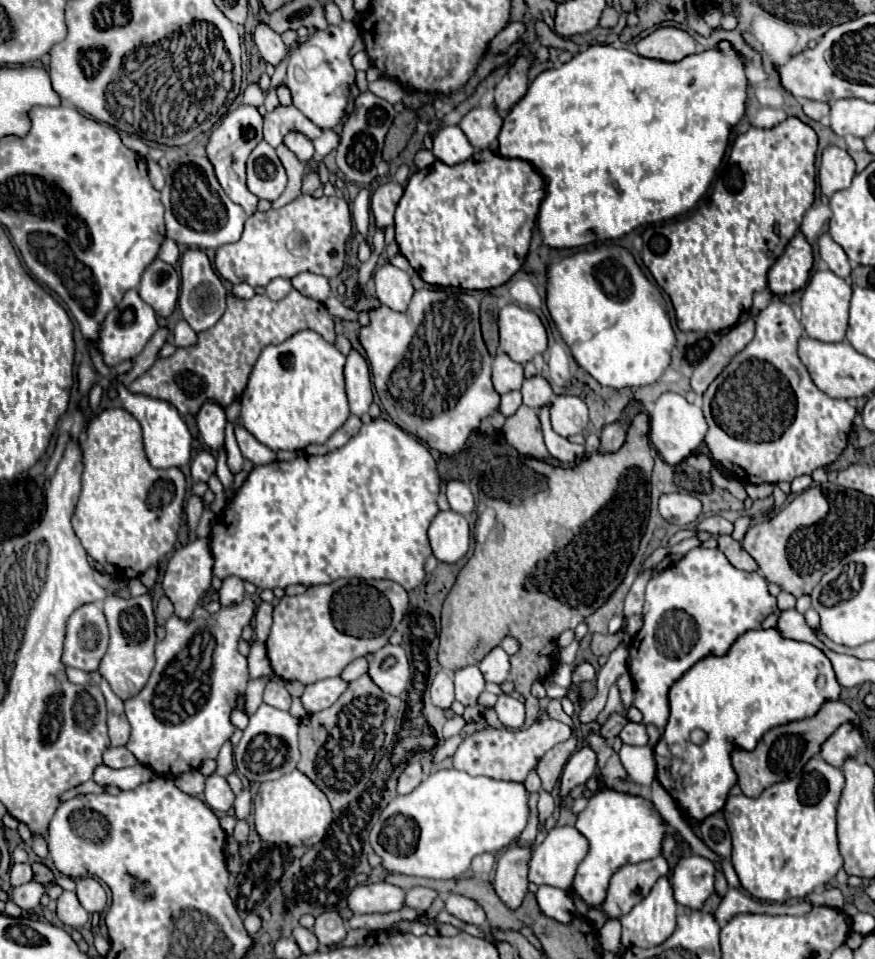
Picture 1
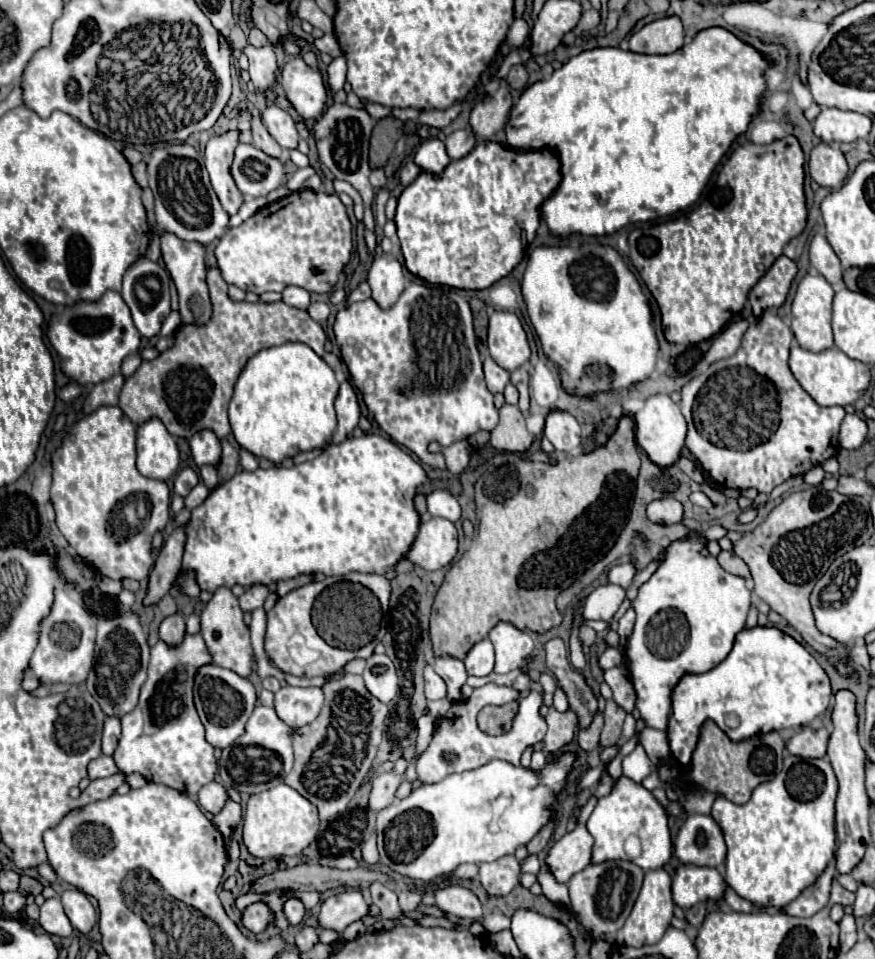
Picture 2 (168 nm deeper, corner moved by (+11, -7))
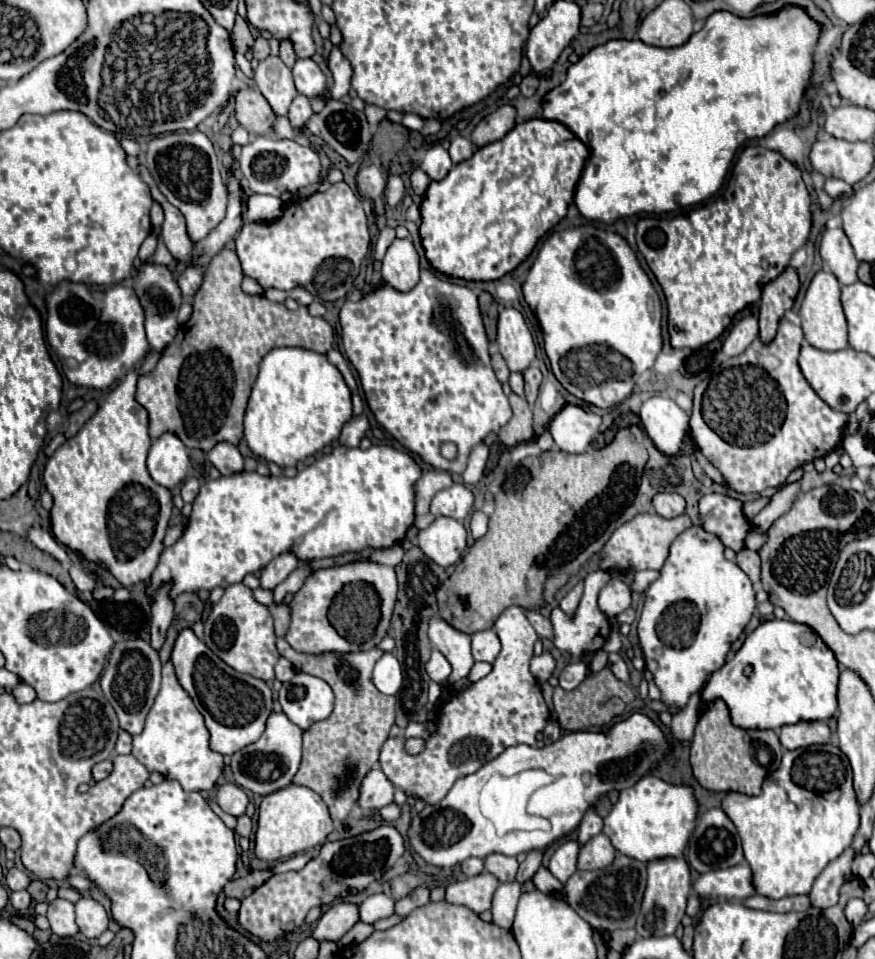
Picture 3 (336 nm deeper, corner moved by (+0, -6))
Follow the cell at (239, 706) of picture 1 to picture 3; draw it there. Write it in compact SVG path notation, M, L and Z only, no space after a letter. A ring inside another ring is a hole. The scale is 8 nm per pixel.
M191 628L183 630L175 642L171 662L175 666L177 680L191 696L193 704L205 718L205 726L211 734L209 748L219 754L235 754L237 750L253 744L265 730L265 722L271 714L271 688L249 674L241 674L217 658Z

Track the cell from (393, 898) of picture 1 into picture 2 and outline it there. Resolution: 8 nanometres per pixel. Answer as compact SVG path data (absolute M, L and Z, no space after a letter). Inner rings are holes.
M344 891L332 895L322 903L318 921L322 927L342 933L350 923L364 919L370 913L370 903L362 897L360 891Z

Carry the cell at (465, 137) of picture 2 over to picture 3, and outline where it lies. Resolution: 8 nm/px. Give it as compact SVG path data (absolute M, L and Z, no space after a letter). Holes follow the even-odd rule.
M457 136L457 138L451 140L451 146L449 146L447 152L449 152L453 164L459 164L459 162L471 158L471 156L473 156L473 150L475 150L475 146L471 144L471 140Z

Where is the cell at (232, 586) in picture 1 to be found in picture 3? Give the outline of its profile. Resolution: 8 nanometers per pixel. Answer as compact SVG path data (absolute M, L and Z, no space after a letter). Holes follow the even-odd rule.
M233 584L225 588L225 594L221 600L213 606L209 618L205 620L205 636L203 642L209 650L213 650L227 666L231 666L237 672L255 676L259 680L273 680L273 666L279 660L277 654L277 636L273 630L273 618L267 610L267 606L259 604L253 598L253 590L245 584Z

